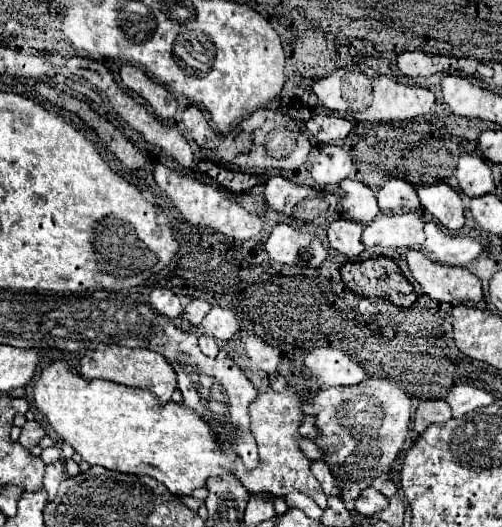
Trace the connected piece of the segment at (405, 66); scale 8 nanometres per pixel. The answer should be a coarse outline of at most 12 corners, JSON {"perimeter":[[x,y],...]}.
{"perimeter":[[422,51],[398,55],[406,77],[450,75],[462,69],[456,57]]}

